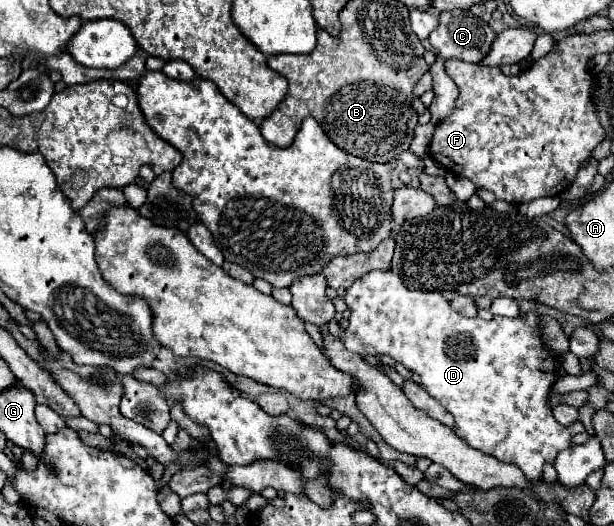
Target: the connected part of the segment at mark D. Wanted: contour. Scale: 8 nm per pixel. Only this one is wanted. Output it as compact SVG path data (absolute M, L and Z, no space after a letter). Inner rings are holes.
M369 271L367 275L359 277L349 289L347 289L347 295L345 295L345 303L347 307L353 311L351 317L349 317L349 333L345 329L345 335L343 335L343 343L345 347L351 351L351 353L357 353L357 355L377 355L377 353L387 353L393 357L393 361L397 363L403 363L409 371L417 373L421 377L421 385L423 389L433 397L437 399L455 419L455 427L453 427L453 433L463 439L467 445L471 445L473 449L477 451L483 451L499 461L505 461L505 463L513 463L517 465L525 479L529 479L531 483L537 483L543 479L543 467L545 463L553 463L555 461L555 455L569 447L571 445L571 439L573 435L577 433L583 433L585 427L583 423L573 423L569 427L561 425L555 421L553 413L551 413L551 405L549 405L549 391L557 379L557 373L559 373L559 367L557 367L557 361L559 361L559 355L555 355L543 341L543 323L541 323L541 315L537 311L527 311L527 313L521 313L519 317L493 317L491 321L483 321L479 317L463 317L459 313L455 313L451 307L449 307L449 301L443 297L443 295L437 295L437 293L429 293L429 291L411 291L407 289L403 283L401 283L401 277L391 273L391 271Z

